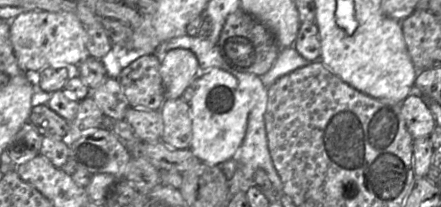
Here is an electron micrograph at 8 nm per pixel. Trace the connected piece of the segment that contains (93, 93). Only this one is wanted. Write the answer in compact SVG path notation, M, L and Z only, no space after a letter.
M107 77L95 89L91 89L87 97L93 98L104 115L114 120L124 120L129 106L117 79Z

